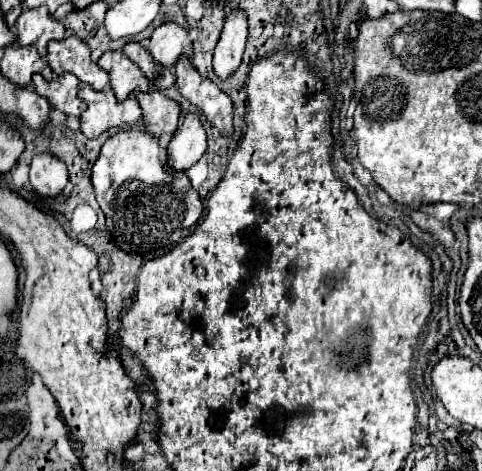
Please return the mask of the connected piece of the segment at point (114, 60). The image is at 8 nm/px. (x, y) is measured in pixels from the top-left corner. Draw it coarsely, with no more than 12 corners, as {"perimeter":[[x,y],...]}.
{"perimeter":[[108,50],[96,64],[110,74],[120,102],[148,92],[146,76],[122,52]]}

